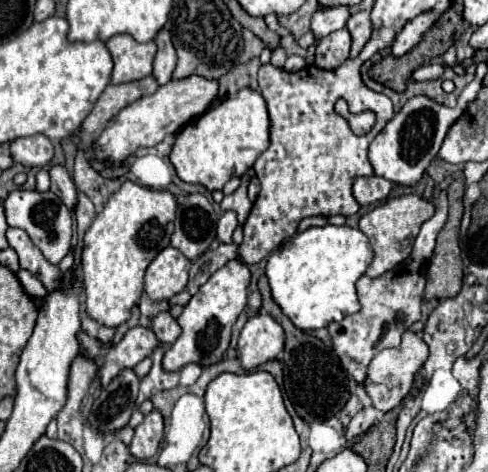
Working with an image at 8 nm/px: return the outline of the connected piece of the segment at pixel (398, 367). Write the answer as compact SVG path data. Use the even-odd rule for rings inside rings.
M406 331L402 335L402 343L398 347L380 351L372 359L372 363L368 367L368 377L364 381L364 389L366 389L368 397L372 399L372 405L376 409L384 411L384 413L390 411L390 409L394 409L394 407L398 407L400 401L410 391L412 381L414 381L414 375L418 373L418 369L424 365L426 359L428 359L428 345L422 341L420 335L416 335L412 331Z

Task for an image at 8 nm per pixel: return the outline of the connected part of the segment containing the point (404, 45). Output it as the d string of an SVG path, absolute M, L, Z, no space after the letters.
M426 11L422 15L418 15L416 19L408 21L404 25L404 29L396 35L396 41L394 41L394 47L392 47L392 55L400 57L404 53L408 53L412 47L416 47L422 39L422 35L440 19L440 11Z

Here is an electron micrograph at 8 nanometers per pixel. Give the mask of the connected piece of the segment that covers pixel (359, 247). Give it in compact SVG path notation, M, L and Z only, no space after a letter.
M324 225L310 227L278 247L268 257L266 275L272 297L298 329L320 329L332 321L360 311L356 281L366 273L372 261L368 237L354 227Z

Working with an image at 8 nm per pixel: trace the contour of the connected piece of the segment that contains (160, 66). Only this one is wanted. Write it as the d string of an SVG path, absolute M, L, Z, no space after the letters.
M162 29L154 41L158 45L158 53L154 59L152 75L158 85L166 85L172 79L172 71L176 67L176 49L172 47L172 39L166 29Z

